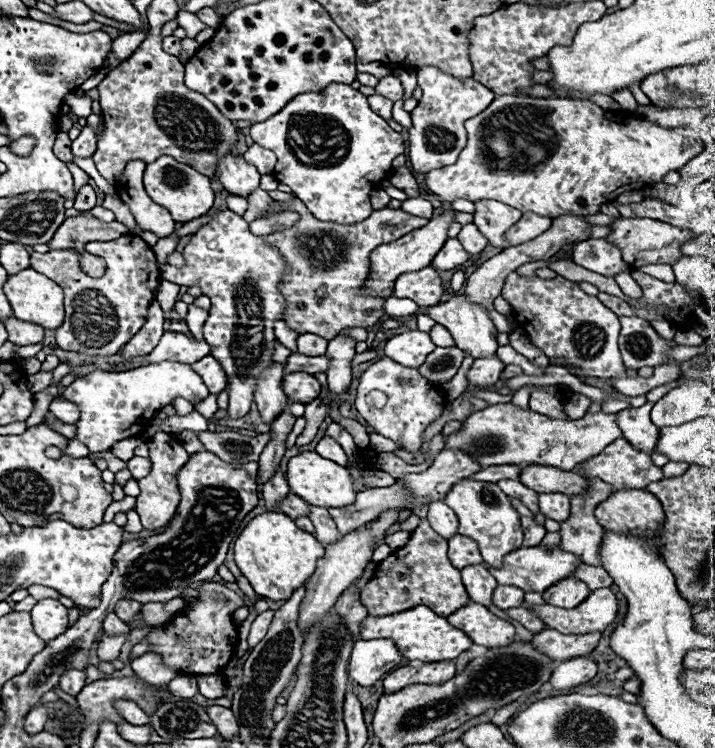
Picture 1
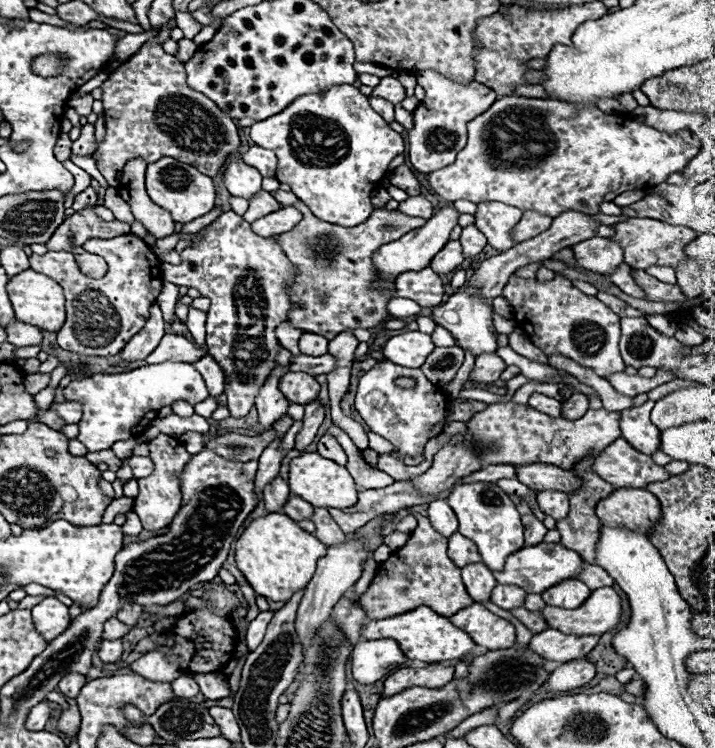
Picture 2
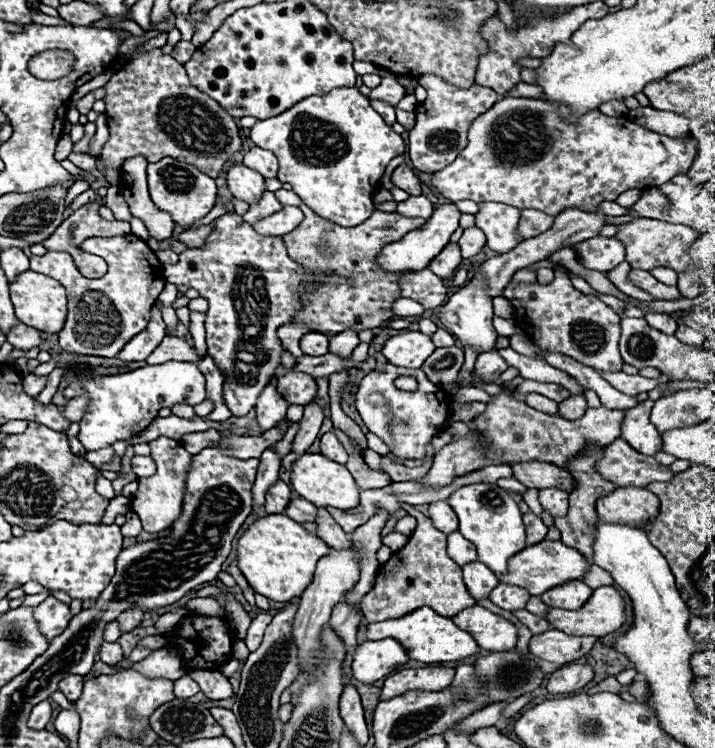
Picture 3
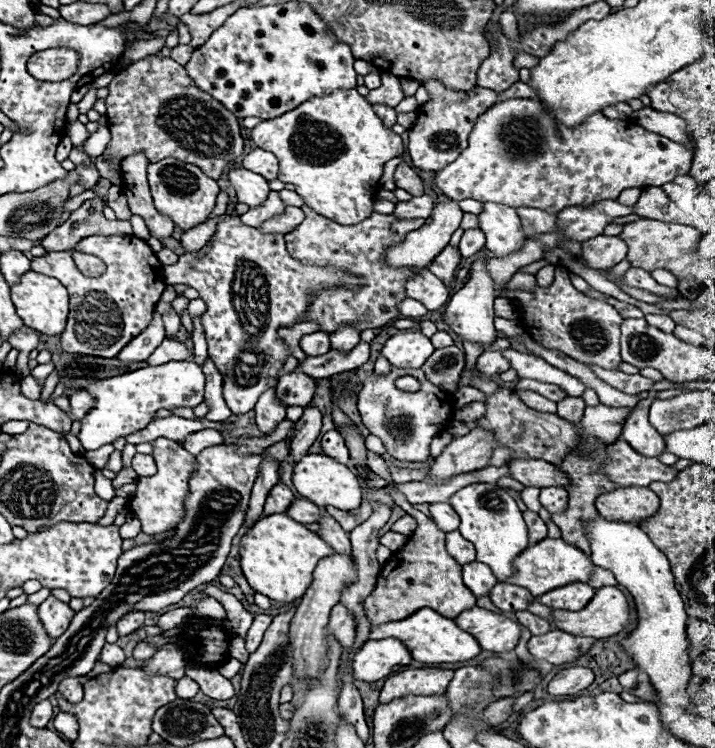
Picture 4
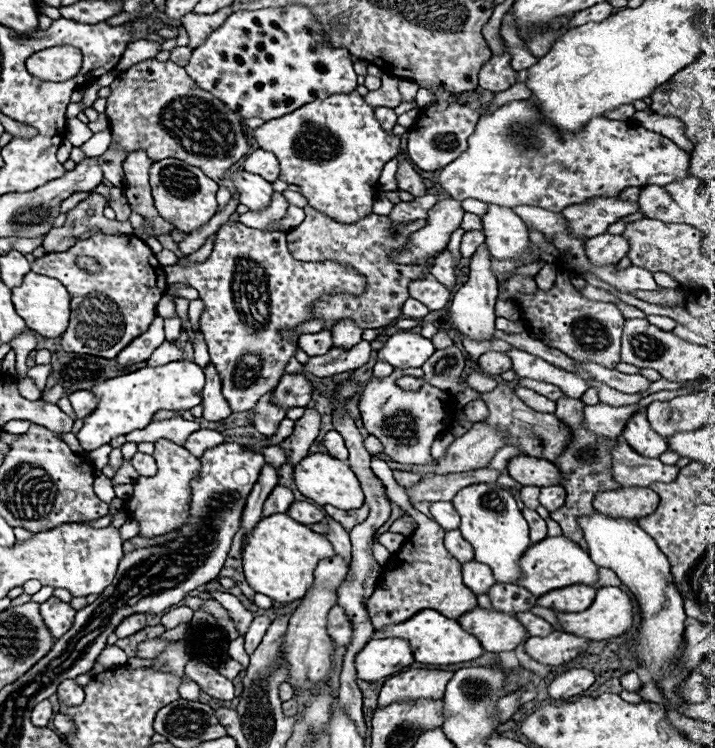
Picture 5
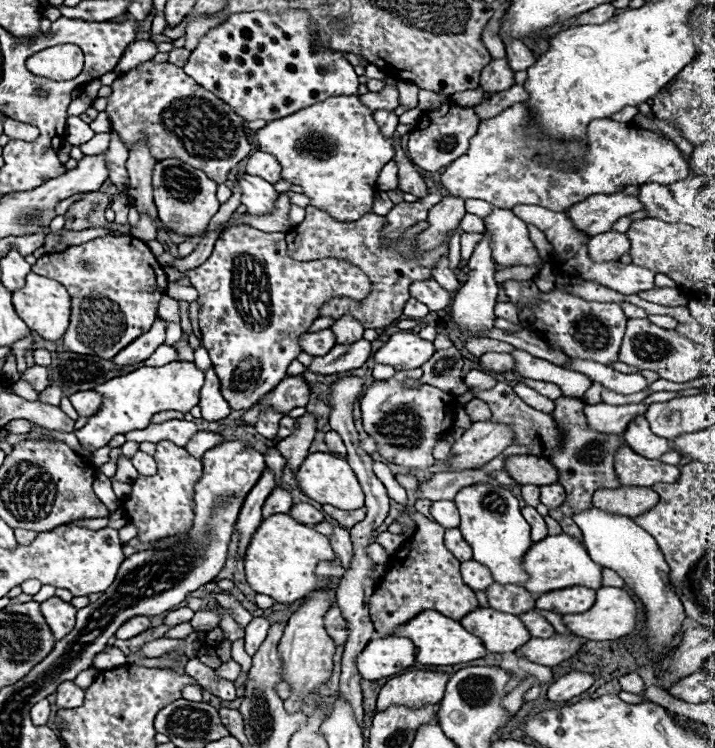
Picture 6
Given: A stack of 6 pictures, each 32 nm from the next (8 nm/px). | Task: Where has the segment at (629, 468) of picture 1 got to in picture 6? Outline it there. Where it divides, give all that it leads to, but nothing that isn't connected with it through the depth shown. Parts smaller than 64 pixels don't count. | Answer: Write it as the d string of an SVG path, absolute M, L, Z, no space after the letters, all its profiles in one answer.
M626 444L620 446L614 454L614 472L622 486L652 486L658 482L674 484L680 478L678 466L644 458Z

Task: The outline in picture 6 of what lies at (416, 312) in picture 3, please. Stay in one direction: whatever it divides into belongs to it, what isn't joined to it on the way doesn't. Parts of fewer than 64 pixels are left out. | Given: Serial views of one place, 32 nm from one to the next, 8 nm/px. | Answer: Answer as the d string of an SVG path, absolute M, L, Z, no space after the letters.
M410 298L410 300L406 302L406 306L404 306L404 316L406 316L406 318L412 318L412 320L422 320L428 312L430 312L430 310L428 310L422 302L418 302L418 300L414 300L414 298Z

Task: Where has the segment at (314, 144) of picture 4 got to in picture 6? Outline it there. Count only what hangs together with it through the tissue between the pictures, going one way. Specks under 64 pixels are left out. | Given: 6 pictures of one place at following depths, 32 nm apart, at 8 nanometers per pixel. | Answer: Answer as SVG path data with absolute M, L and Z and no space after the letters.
M350 94L350 96L330 96L330 98L326 98L324 102L316 102L316 104L308 106L308 108L302 108L302 110L290 114L290 116L272 120L272 122L268 122L264 128L256 130L256 140L258 140L258 148L260 148L262 152L274 154L276 160L280 162L280 166L282 166L282 180L288 180L288 182L292 182L292 184L296 184L296 186L302 186L302 192L310 198L310 204L312 204L314 208L320 208L320 210L324 210L324 212L330 212L330 216L336 218L336 220L340 220L340 222L356 222L356 220L360 220L366 212L372 210L372 202L374 202L374 196L376 196L376 192L378 192L378 188L376 188L376 178L378 178L382 166L384 166L386 162L390 162L390 160L394 158L394 154L396 154L396 152L394 152L394 144L396 144L394 138L384 138L384 134L382 134L380 128L378 128L378 124L374 122L372 110L362 104L362 100L360 100L358 94Z

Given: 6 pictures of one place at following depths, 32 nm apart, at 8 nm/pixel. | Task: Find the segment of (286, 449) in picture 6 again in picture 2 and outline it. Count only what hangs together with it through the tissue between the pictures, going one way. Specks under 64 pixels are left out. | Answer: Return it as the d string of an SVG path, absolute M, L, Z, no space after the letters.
M314 400L314 402L306 404L306 412L304 412L304 426L302 426L300 434L296 436L296 446L294 446L296 450L304 452L304 448L312 444L312 440L314 440L314 436L316 436L318 428L320 428L320 424L322 424L322 420L324 420L324 416L326 416L326 408L324 408L318 400Z

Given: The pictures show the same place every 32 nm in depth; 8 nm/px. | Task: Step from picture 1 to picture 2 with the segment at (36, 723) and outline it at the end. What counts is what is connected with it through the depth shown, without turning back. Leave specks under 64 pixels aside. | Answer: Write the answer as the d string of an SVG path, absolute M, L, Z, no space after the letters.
M40 702L36 704L30 714L28 714L28 720L26 720L26 728L32 730L32 732L38 732L38 730L44 730L44 724L46 720L50 718L50 710L48 710L48 704L46 702Z

